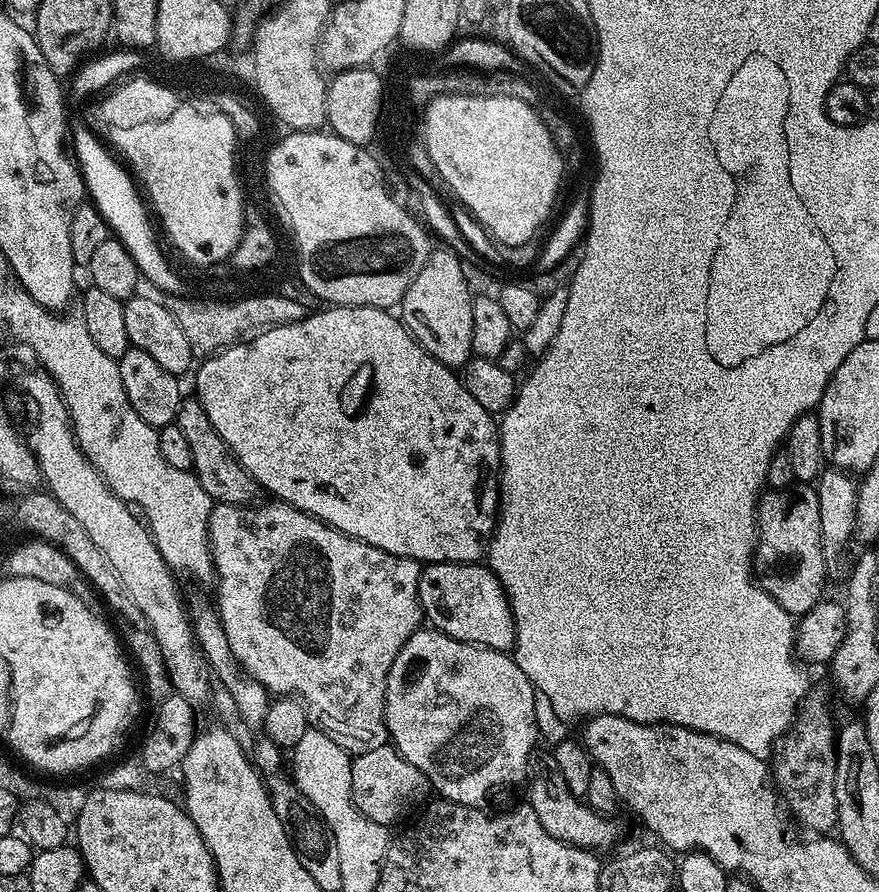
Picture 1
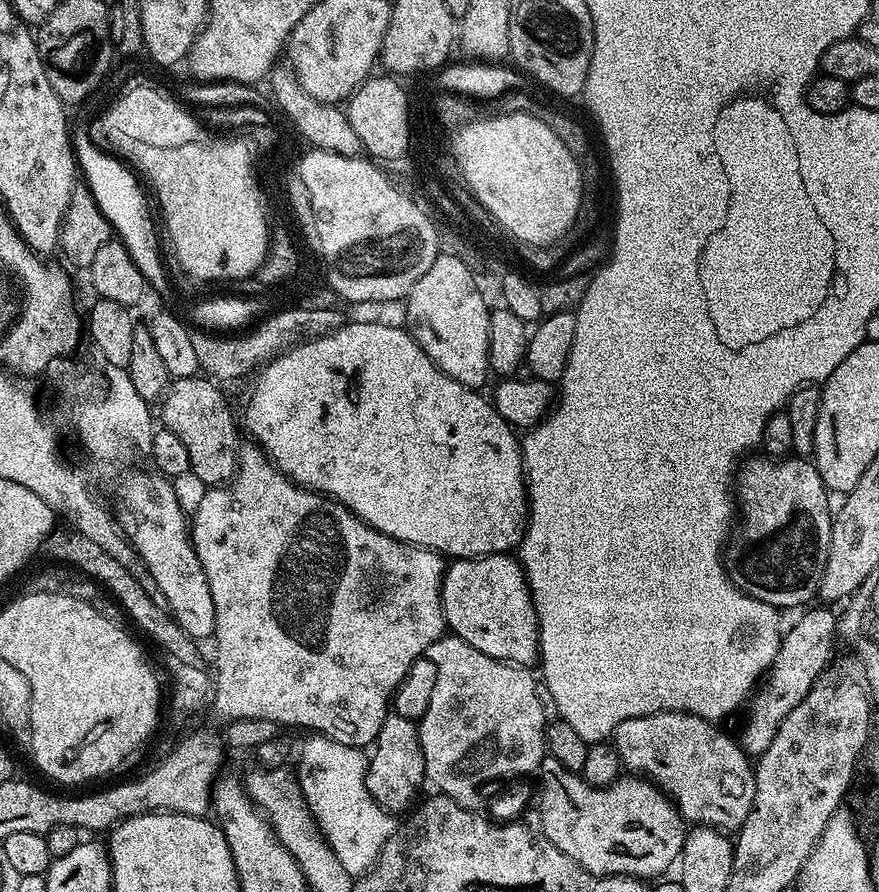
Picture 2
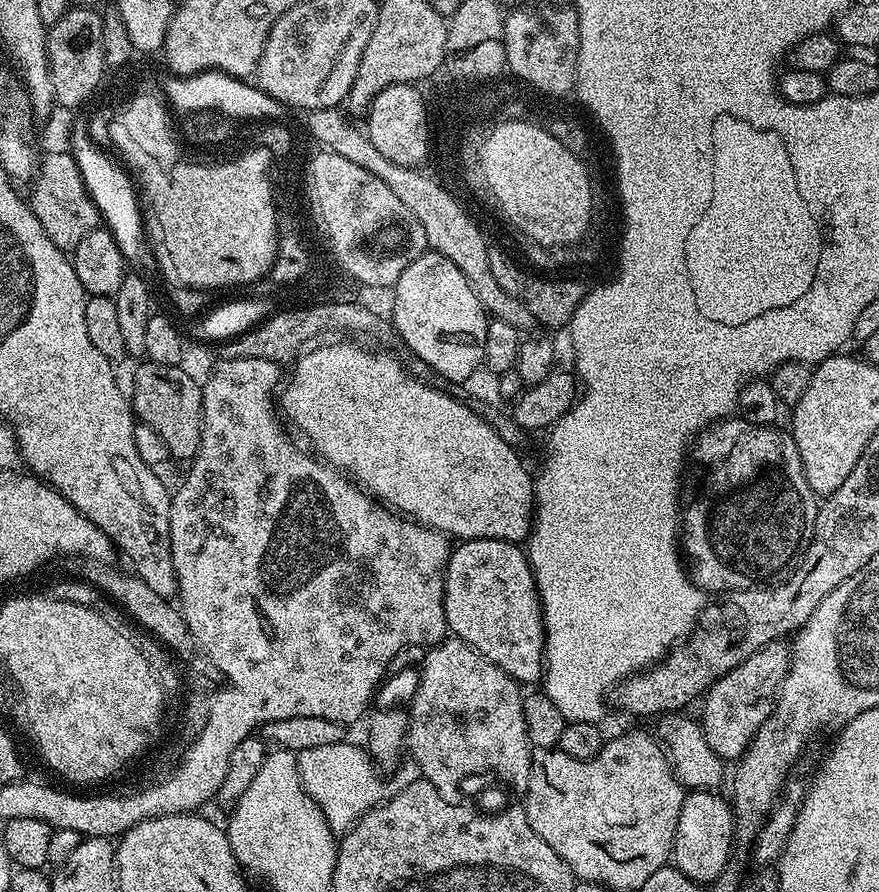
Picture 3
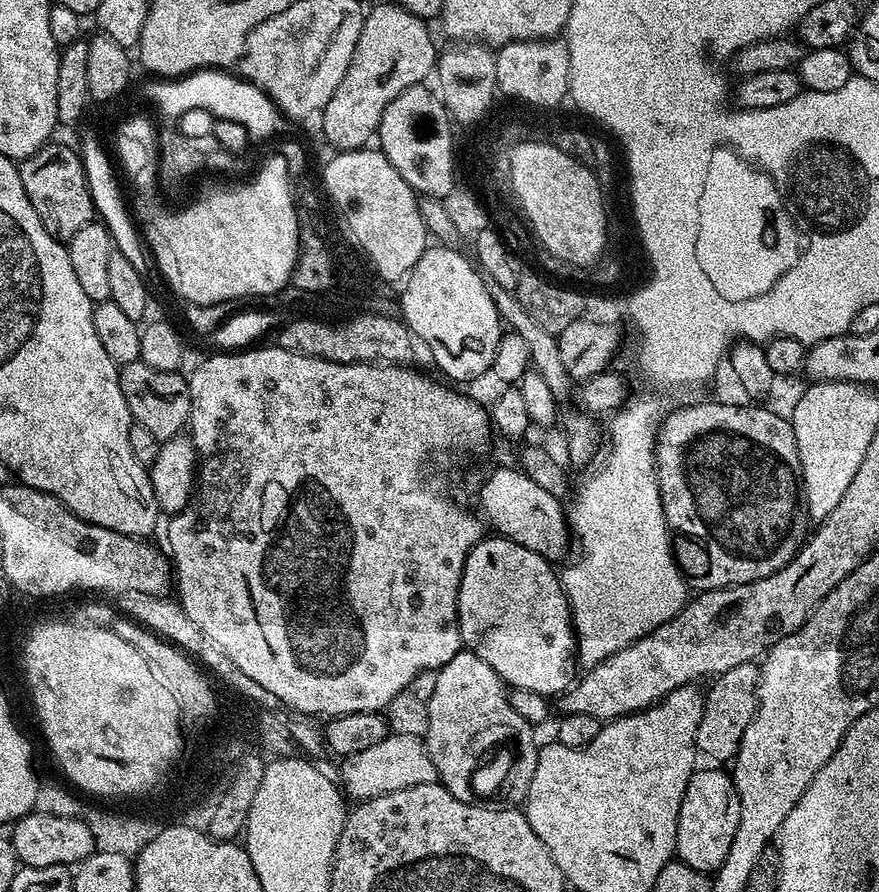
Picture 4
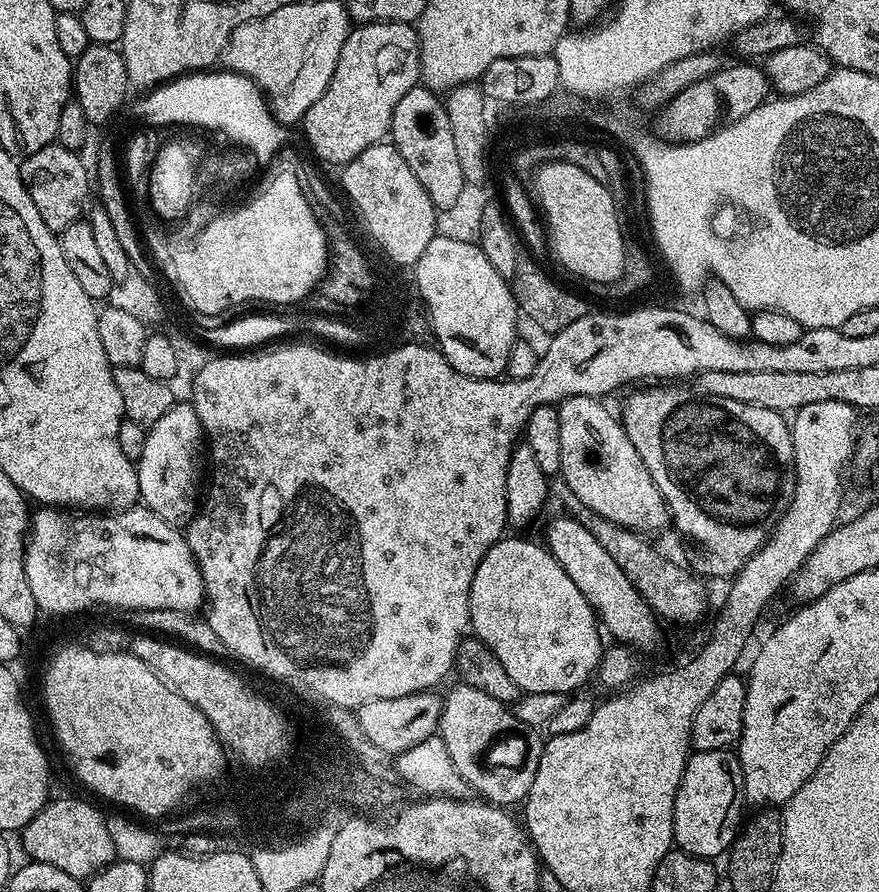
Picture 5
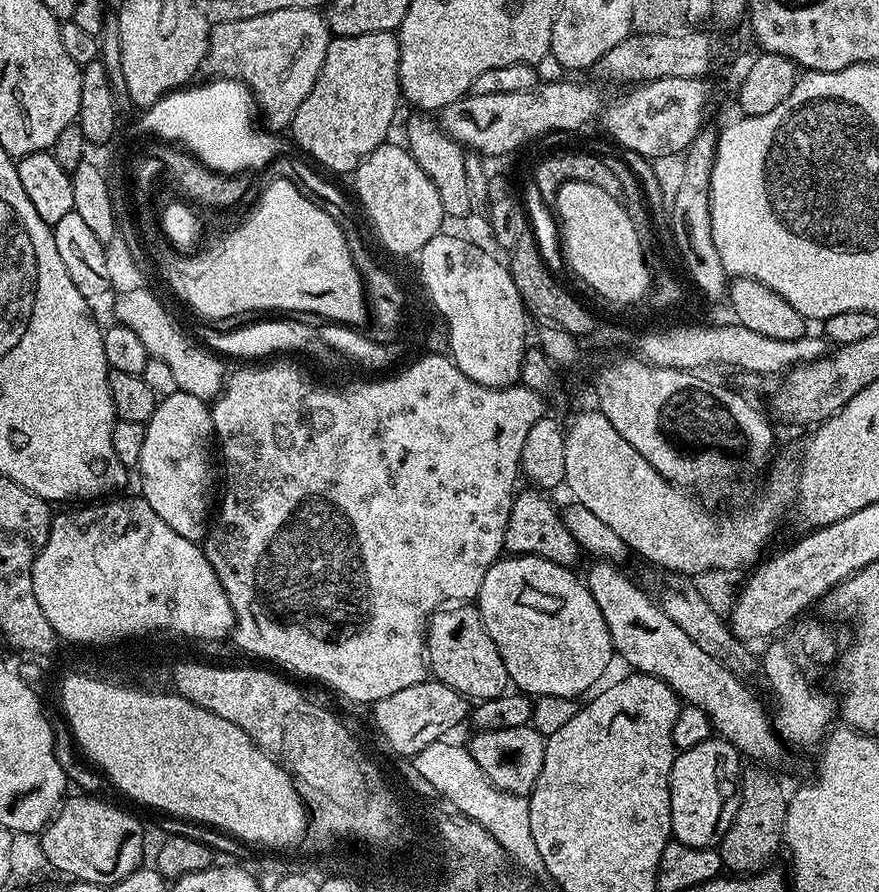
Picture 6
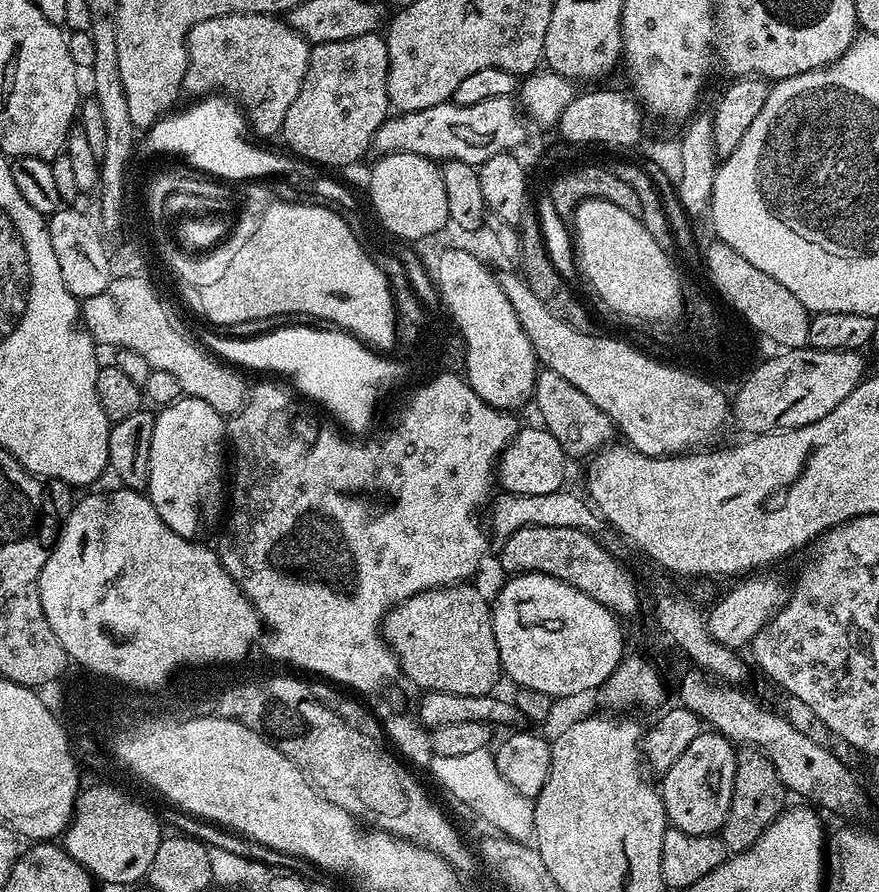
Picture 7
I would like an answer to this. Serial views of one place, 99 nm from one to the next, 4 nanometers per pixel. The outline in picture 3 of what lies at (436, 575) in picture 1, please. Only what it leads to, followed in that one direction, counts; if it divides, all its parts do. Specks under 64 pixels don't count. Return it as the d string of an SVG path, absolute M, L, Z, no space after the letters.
M466 540L448 553L448 569L444 571L444 613L455 639L481 652L521 685L541 679L544 671L544 612L540 608L540 591L532 577L525 549L510 540Z

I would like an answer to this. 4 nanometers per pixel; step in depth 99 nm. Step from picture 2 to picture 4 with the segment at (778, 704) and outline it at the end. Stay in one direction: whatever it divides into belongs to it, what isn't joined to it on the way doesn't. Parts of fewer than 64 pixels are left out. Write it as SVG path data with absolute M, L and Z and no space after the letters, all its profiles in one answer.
M750 663L734 666L734 670L726 670L711 681L712 689L707 689L702 710L702 722L698 722L698 730L696 731L696 750L701 757L709 756L712 759L709 761L712 762L735 761L736 751L742 742L742 734L746 734L746 726L750 726L756 713L756 691L758 690L759 677L759 667L755 663Z

